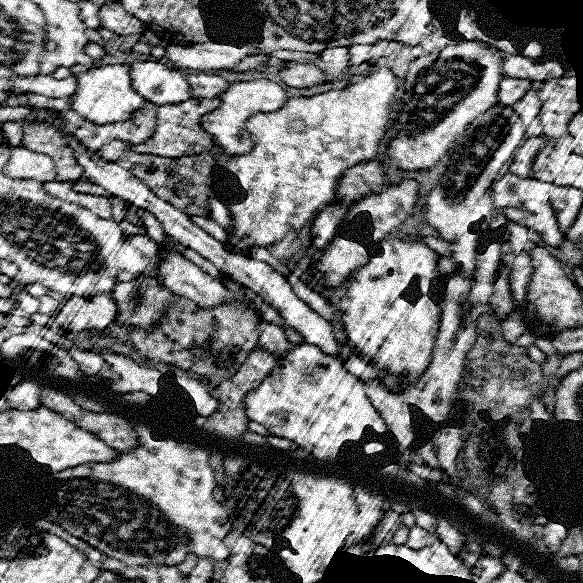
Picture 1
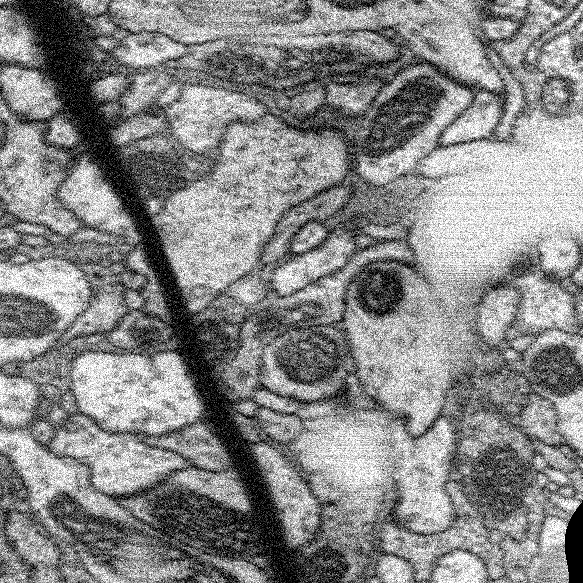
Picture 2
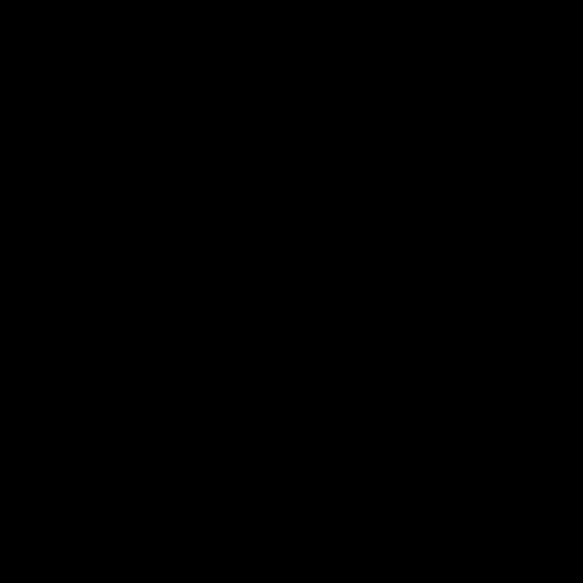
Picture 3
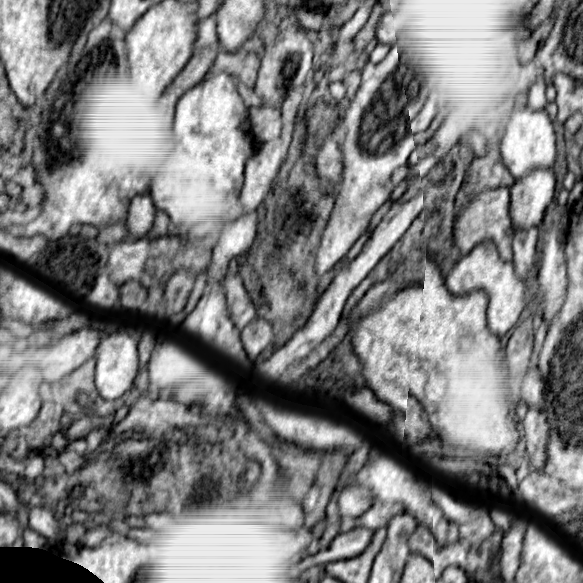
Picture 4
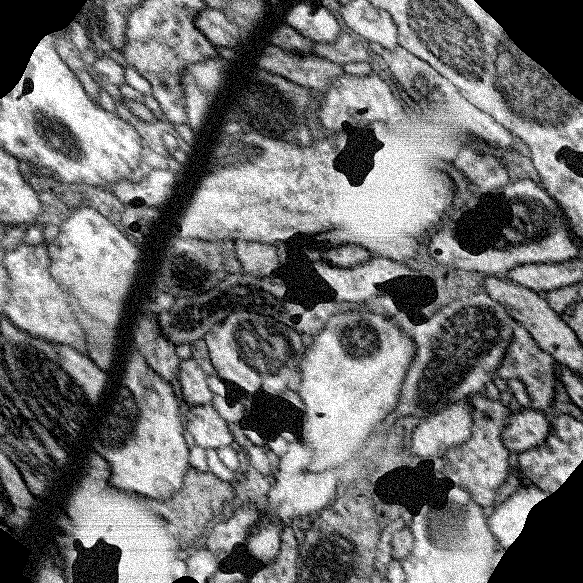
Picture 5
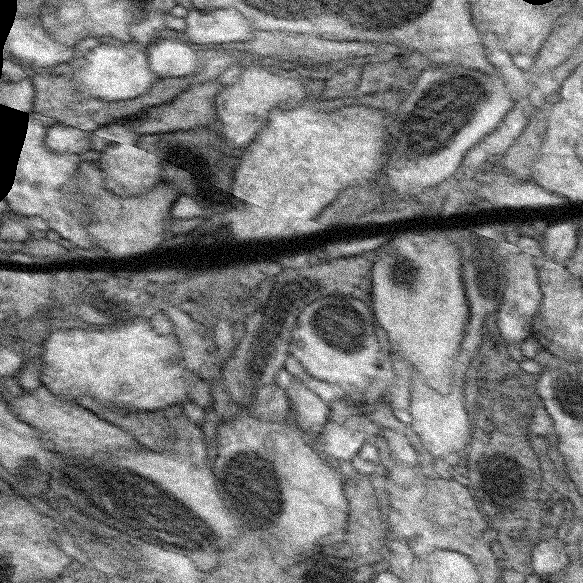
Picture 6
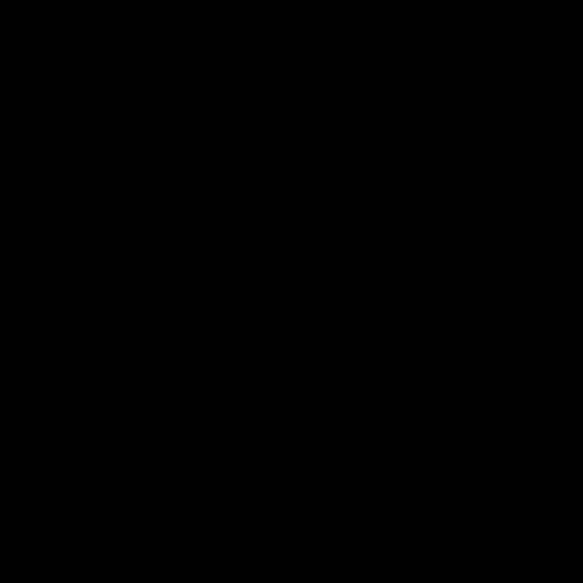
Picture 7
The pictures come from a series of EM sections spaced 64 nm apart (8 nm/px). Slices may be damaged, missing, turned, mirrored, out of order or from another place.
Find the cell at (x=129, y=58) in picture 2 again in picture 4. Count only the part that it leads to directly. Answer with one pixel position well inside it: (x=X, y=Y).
(x=552, y=280)

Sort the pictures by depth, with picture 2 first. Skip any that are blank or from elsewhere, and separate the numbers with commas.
2, 5, 6, 1, 4

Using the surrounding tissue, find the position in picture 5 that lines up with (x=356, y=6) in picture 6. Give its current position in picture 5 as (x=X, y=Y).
(x=499, y=82)

